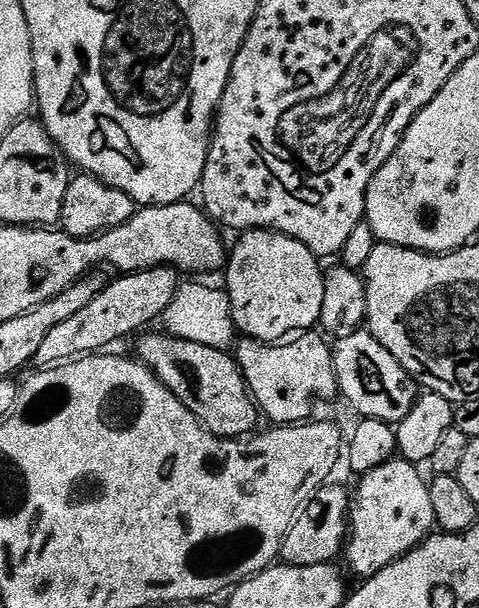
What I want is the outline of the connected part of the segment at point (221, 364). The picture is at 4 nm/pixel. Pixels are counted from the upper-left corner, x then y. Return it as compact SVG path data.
M149 331L135 341L139 363L162 386L169 388L216 434L240 434L252 424L254 409L242 382L236 376L236 358L225 350L214 350L198 342L186 342L163 331Z

